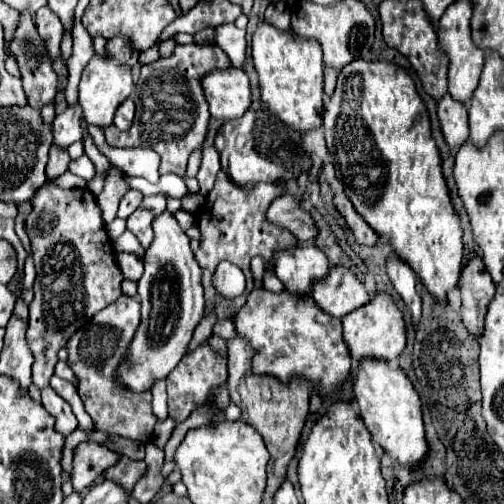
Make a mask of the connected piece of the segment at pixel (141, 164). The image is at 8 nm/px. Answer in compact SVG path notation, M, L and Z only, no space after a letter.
M88 124L88 131L97 145L97 149L115 165L119 167L125 175L133 175L133 177L145 177L151 183L159 181L159 155L153 149L145 149L145 147L137 147L137 149L117 149L107 145L105 135L100 127Z

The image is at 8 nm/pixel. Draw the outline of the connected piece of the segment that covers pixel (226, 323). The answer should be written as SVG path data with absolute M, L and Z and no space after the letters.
M234 318L217 322L213 327L213 334L216 334L223 339L231 339L236 335L236 330L233 322Z

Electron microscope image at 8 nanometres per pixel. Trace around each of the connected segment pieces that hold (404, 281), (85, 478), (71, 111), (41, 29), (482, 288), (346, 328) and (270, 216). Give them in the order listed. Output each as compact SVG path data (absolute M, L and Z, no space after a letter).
M391 259L387 263L387 275L395 287L395 291L401 295L405 307L411 311L411 321L417 325L421 317L421 297L417 293L417 279L413 277L413 271L399 259Z
M83 441L77 445L73 457L72 484L74 491L81 492L88 487L107 467L119 461L119 453L111 451L109 447Z
M79 105L67 107L61 115L55 117L51 133L53 133L53 145L57 149L67 149L71 143L81 139L79 119L81 119L81 107Z
M41 7L35 13L35 25L37 25L37 33L45 43L45 49L49 53L51 59L59 59L61 57L61 39L63 39L63 25L57 19L55 13L49 13L47 7Z
M471 257L459 279L463 323L473 337L481 337L487 307L495 295L495 285L479 257Z
M387 293L373 295L369 305L363 305L361 309L355 309L353 313L345 315L343 319L343 339L349 347L349 353L353 361L363 359L383 359L383 361L395 361L401 351L405 349L405 323L401 311L395 307L393 299Z
M277 197L277 201L273 201L267 209L267 221L281 229L287 229L299 241L307 241L317 235L317 227L311 215L303 211L299 203L293 201L293 197Z

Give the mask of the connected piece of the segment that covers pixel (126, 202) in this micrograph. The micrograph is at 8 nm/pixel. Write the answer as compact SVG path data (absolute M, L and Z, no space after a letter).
M129 189L121 201L119 201L119 211L117 211L117 217L121 219L127 219L139 205L141 205L141 199L143 199L143 193L137 191L137 189Z

